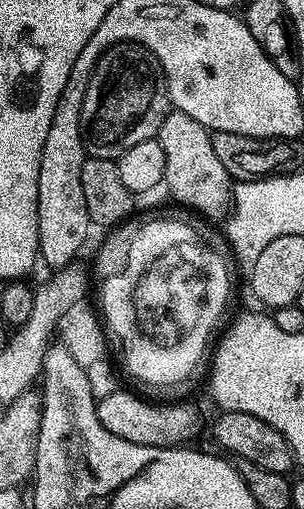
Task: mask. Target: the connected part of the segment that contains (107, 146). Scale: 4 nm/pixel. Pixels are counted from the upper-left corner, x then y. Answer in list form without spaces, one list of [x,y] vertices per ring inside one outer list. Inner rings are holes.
[[[113,44],[94,65],[82,99],[87,157],[117,161],[128,146],[155,139],[171,108],[170,96],[166,93],[166,75],[154,54],[143,44]]]

